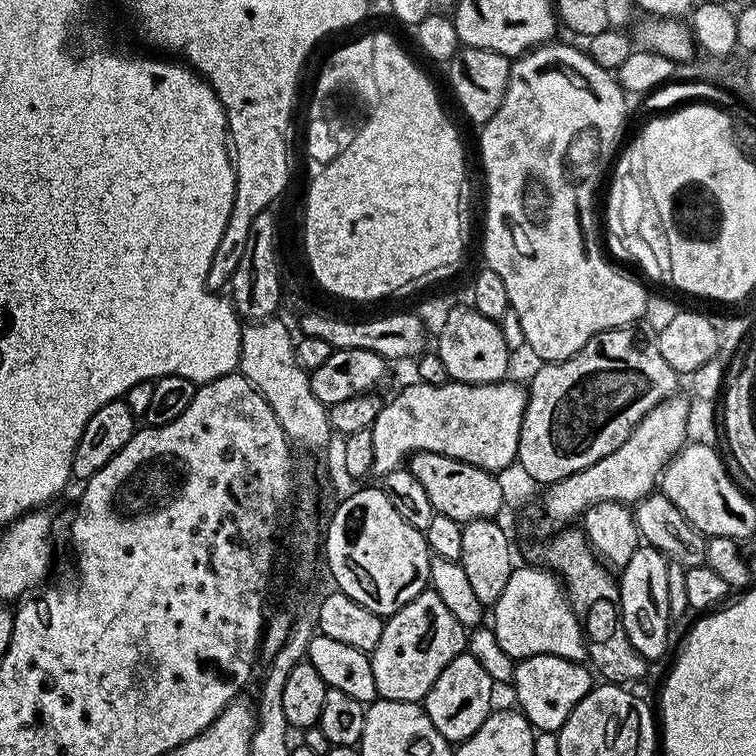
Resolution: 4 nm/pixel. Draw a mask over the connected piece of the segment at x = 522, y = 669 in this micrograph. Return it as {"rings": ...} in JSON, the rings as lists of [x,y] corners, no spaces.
{"rings":[[[550,654],[527,656],[525,660],[521,660],[515,665],[510,684],[512,688],[516,687],[516,700],[520,703],[517,704],[519,711],[523,712],[524,717],[530,721],[533,729],[541,732],[559,733],[561,726],[566,722],[566,718],[570,718],[574,706],[578,706],[578,702],[582,702],[582,698],[586,698],[586,694],[592,691],[594,687],[593,673],[587,667],[584,669],[584,666],[579,660],[567,660]]]}

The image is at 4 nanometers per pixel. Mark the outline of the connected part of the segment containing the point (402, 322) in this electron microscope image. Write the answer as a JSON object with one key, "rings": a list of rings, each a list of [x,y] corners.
{"rings":[[[415,311],[396,312],[393,316],[380,316],[377,320],[363,318],[360,322],[349,323],[343,315],[331,314],[325,316],[315,312],[304,312],[300,317],[301,333],[310,338],[322,338],[322,342],[330,342],[334,350],[350,352],[373,352],[383,356],[385,361],[408,360],[419,357],[425,351],[426,340],[423,322],[416,316]]]}

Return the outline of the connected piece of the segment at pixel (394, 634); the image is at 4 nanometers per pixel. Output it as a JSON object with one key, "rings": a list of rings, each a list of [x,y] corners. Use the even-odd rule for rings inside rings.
{"rings":[[[425,590],[418,594],[402,610],[384,620],[382,638],[371,652],[374,666],[374,686],[382,700],[397,700],[415,704],[423,701],[424,695],[434,686],[438,674],[454,662],[454,658],[465,655],[466,629],[450,614],[446,602],[438,594]]]}

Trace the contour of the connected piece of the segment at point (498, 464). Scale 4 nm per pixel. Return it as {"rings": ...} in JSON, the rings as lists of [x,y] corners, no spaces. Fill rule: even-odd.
{"rings":[[[511,379],[497,380],[494,384],[461,384],[447,382],[430,385],[421,382],[408,384],[389,404],[385,403],[371,426],[374,438],[374,462],[372,472],[384,477],[390,470],[401,467],[406,457],[414,452],[437,452],[462,462],[470,462],[493,474],[516,460],[518,438],[522,430],[522,418],[528,405],[528,393],[523,387],[511,384]]]}

